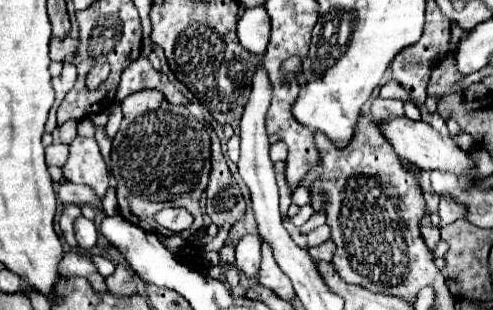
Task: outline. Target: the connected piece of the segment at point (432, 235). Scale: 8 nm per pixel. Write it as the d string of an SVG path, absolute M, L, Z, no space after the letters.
M427 216L427 218L423 218L421 230L423 230L423 238L429 244L429 248L437 248L439 240L441 240L441 226L433 226L431 218Z

